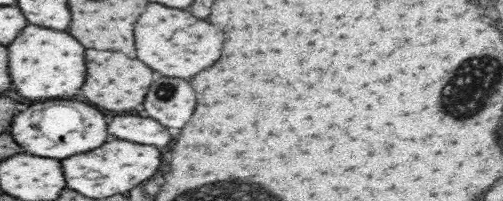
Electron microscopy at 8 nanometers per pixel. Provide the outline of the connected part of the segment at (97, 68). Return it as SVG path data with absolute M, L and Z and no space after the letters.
M86 49L86 81L80 89L80 95L106 111L130 111L144 101L144 95L154 79L154 71L140 63L138 59L128 59L124 53L118 51L100 51L100 49Z

